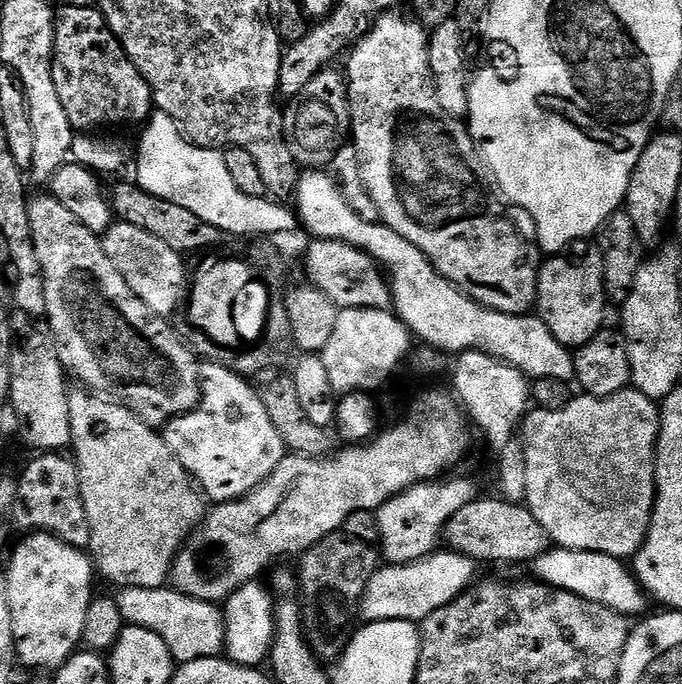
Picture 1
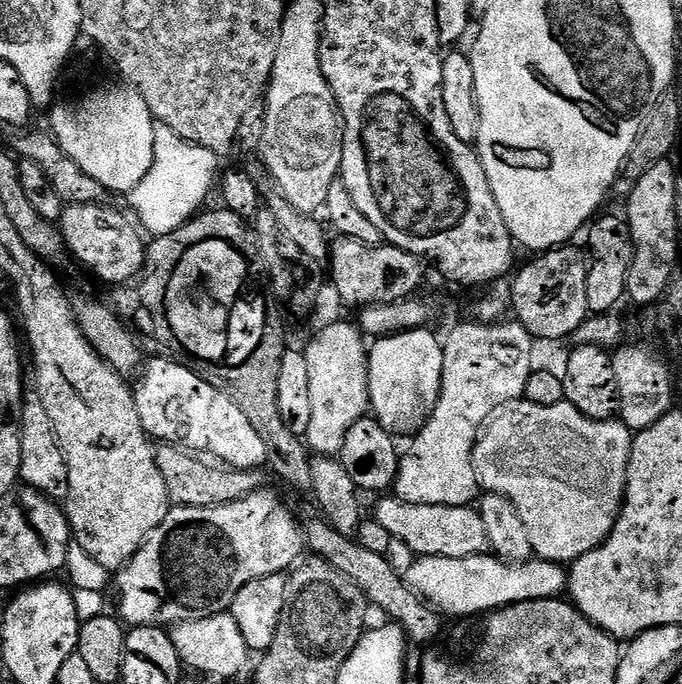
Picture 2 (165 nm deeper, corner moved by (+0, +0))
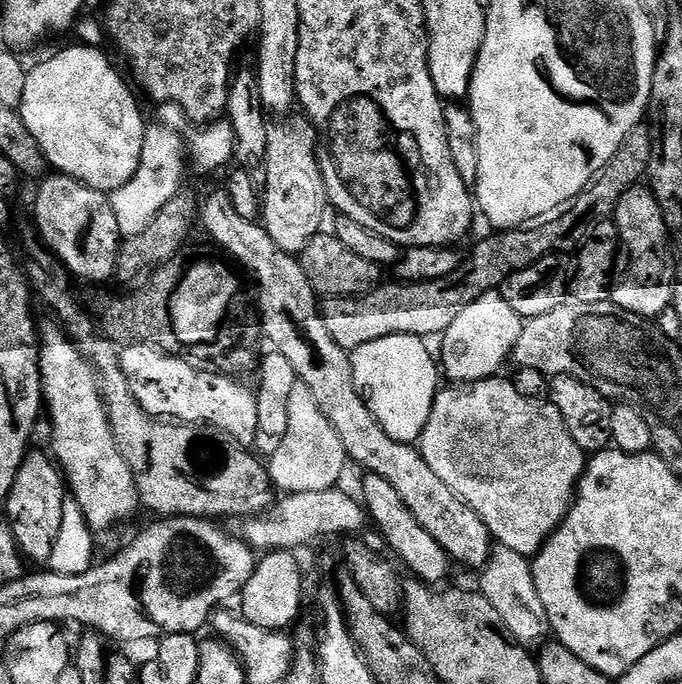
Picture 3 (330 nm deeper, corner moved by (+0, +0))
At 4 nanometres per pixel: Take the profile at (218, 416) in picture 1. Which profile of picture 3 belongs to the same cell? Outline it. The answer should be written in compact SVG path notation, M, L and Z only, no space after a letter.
M129 344L121 351L122 374L134 390L134 398L151 416L182 424L216 428L237 444L252 446L258 434L256 392L240 384L239 379L215 370L201 370L195 363L179 356L165 356L151 344Z

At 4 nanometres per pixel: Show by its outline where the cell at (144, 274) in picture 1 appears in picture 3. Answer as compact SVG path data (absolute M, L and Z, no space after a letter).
M63 174L45 175L39 184L40 189L36 192L36 228L40 231L39 239L43 246L61 265L65 264L69 268L67 271L73 277L76 275L80 280L113 279L116 276L116 260L120 256L122 237L118 230L118 218L114 218L111 199L98 189L87 188L79 180Z

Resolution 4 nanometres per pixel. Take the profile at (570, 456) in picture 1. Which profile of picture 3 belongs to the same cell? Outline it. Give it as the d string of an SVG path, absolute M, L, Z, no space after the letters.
M511 379L480 380L471 386L448 386L437 391L430 418L418 447L426 466L482 518L496 544L510 546L532 558L568 516L580 479L584 477L586 454L570 438L562 414L551 402L522 398Z

